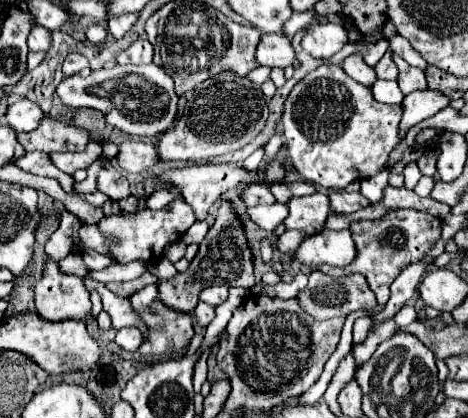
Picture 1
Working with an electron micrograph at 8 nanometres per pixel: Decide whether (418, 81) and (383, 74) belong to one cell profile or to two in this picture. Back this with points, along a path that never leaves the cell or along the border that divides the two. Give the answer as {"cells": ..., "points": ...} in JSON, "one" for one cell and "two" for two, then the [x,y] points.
{"cells":"two","points":[[393,54],[392,58],[399,68],[399,76],[397,81]]}

